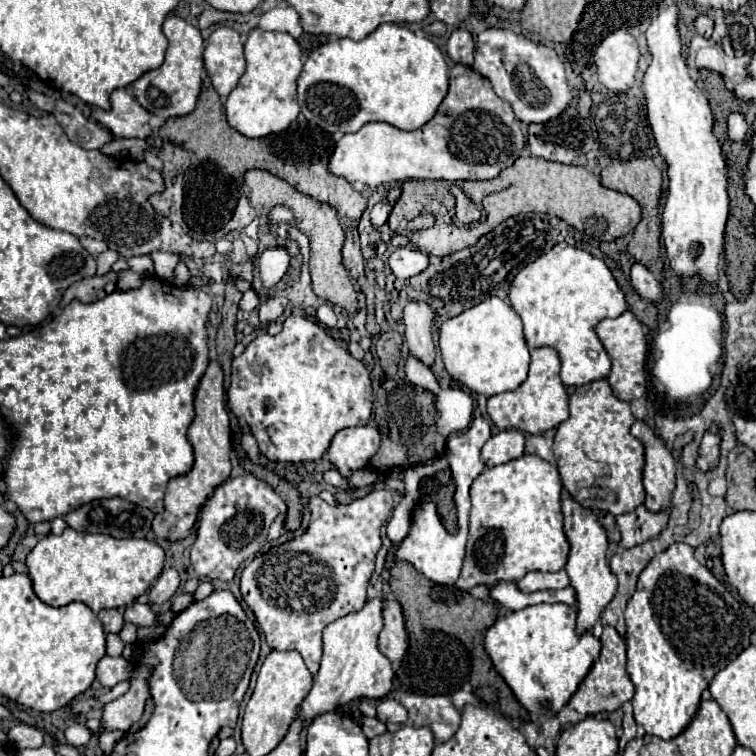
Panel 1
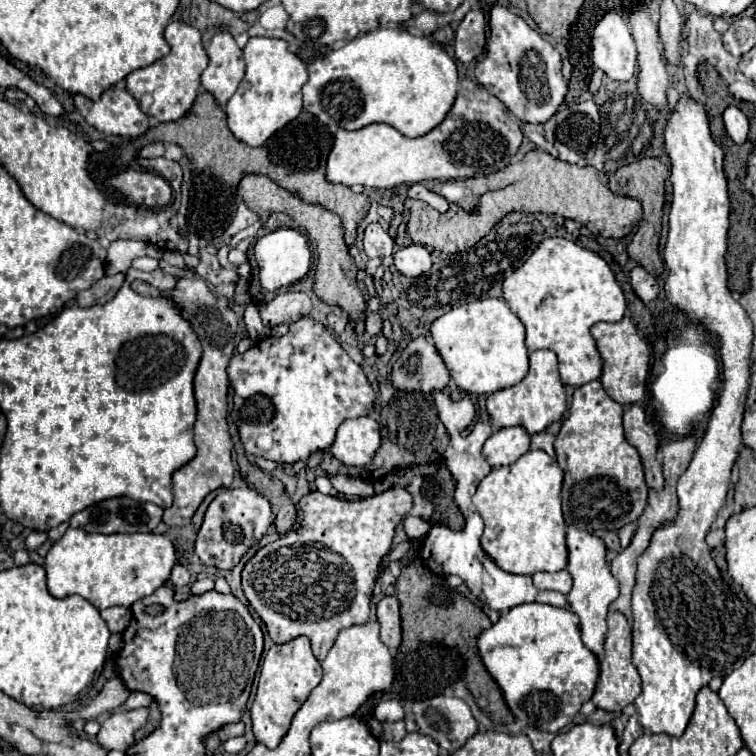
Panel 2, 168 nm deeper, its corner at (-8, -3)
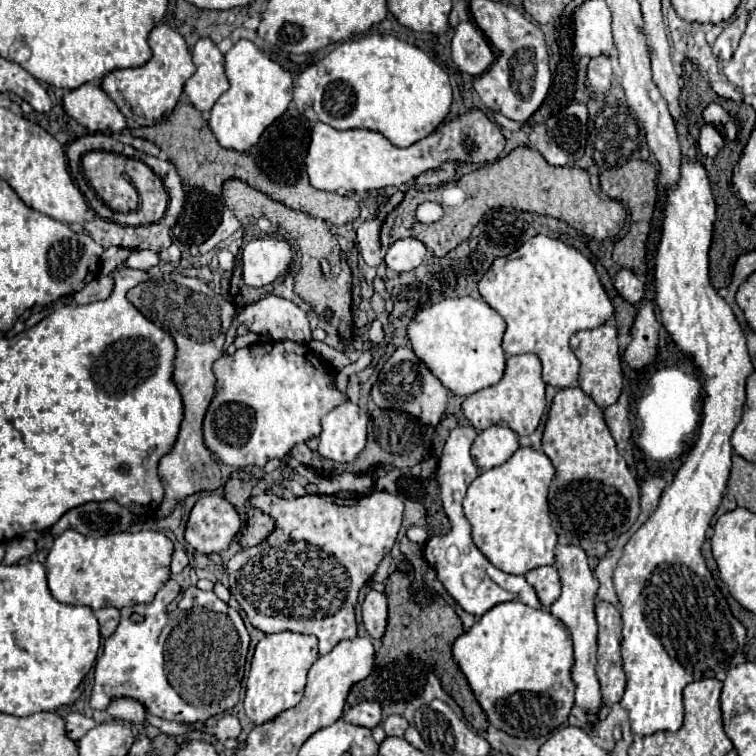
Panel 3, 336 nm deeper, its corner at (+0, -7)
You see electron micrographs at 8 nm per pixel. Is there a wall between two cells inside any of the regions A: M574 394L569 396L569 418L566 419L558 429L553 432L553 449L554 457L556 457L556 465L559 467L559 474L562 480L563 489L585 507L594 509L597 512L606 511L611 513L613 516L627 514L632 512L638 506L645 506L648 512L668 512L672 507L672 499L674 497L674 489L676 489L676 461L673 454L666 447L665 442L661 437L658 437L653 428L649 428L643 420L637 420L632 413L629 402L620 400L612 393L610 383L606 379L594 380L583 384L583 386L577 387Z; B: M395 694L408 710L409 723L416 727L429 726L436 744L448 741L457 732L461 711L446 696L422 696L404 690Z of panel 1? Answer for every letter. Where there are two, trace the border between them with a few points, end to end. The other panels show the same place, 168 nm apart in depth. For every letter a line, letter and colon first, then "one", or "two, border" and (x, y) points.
A: two, border (636, 419), (629, 431), (644, 447), (642, 469), (643, 505)
B: one

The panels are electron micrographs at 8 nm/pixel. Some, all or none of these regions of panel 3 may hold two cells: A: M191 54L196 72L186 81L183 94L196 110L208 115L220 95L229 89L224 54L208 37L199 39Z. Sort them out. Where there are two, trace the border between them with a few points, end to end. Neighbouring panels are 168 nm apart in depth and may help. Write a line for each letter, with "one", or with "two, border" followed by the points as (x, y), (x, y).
A: one

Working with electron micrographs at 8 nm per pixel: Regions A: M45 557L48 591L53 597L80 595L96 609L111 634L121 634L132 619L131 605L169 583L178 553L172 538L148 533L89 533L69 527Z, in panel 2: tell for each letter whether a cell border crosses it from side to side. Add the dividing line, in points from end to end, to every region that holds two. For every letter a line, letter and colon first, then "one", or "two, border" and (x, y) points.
A: two, border (130, 607), (112, 605), (99, 610)

